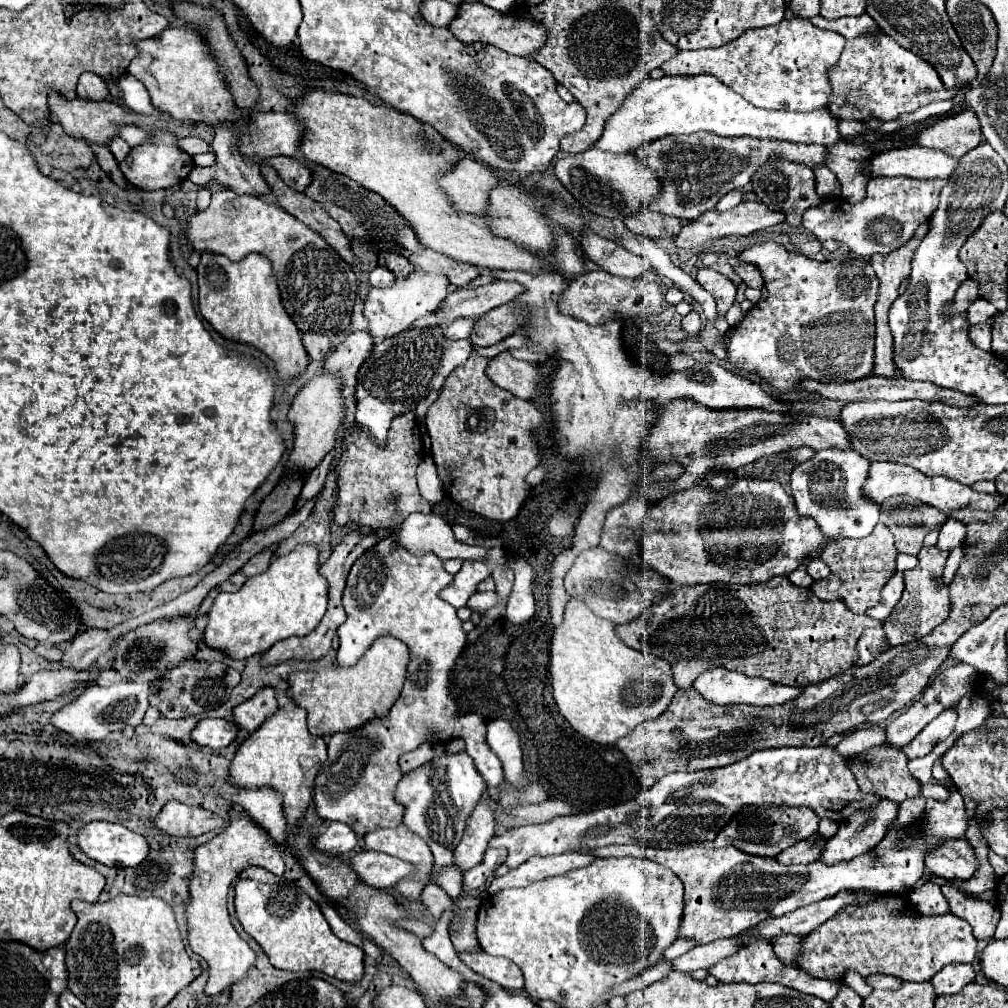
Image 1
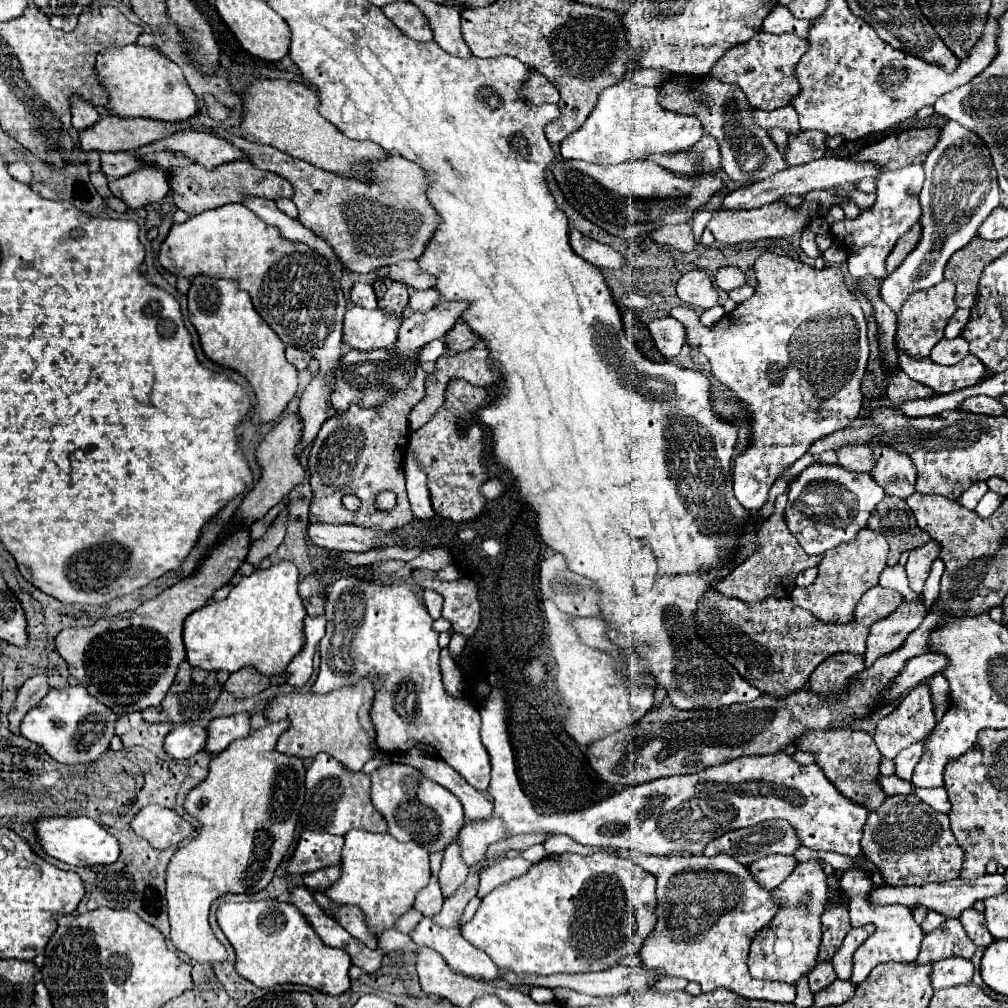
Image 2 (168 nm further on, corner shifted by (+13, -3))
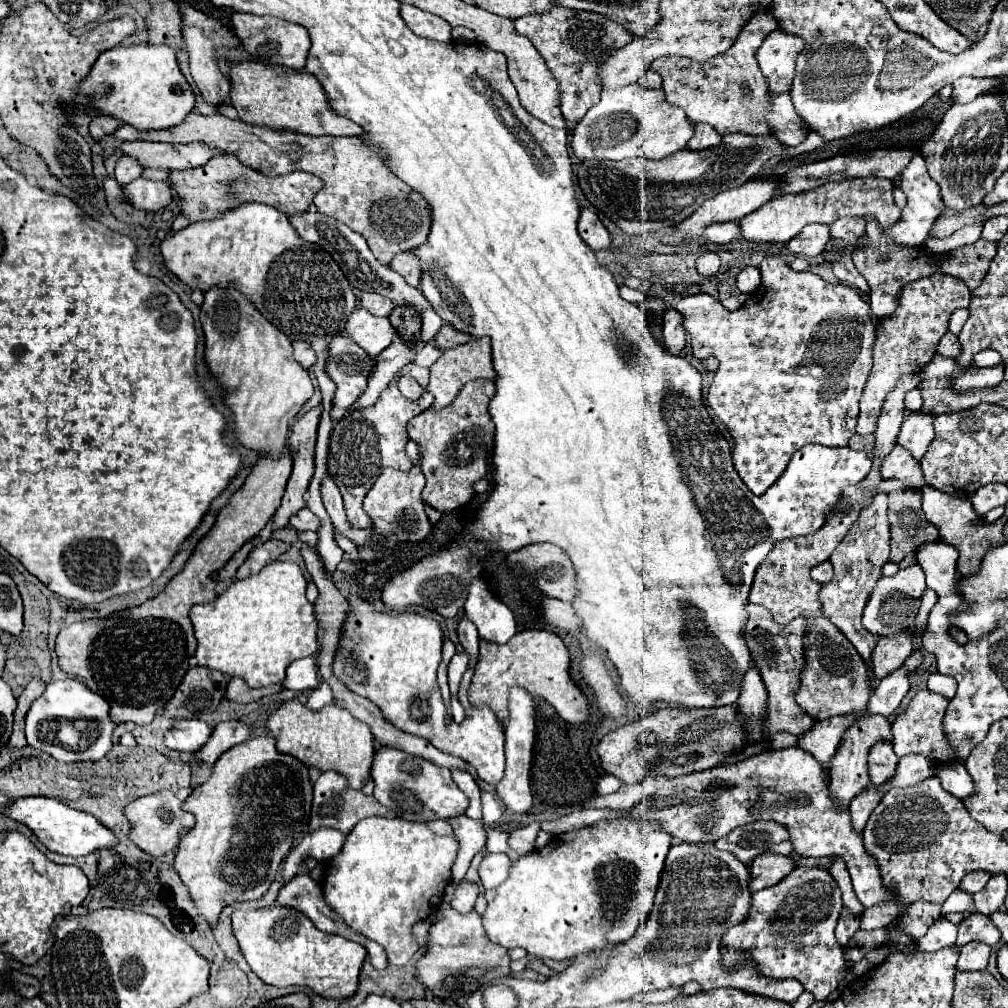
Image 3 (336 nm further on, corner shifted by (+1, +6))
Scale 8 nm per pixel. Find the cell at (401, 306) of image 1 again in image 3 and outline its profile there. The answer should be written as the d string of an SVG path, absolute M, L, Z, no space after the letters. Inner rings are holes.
M364 307L352 311L346 323L346 333L372 357L380 355L396 337L396 329L392 329L388 319L376 317Z

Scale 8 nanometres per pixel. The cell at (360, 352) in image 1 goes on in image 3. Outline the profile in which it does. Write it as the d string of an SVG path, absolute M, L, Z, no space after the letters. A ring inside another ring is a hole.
M322 405L310 409L302 419L296 421L294 433L290 435L290 453L294 457L294 469L290 481L286 485L286 493L282 497L282 505L274 513L274 529L284 529L292 515L296 515L306 503L304 493L308 491L308 483L314 475L314 445L316 431L322 415Z

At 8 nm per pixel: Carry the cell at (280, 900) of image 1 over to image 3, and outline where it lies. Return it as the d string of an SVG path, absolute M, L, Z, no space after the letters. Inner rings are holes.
M280 905L236 909L232 913L232 929L244 959L264 983L274 987L306 985L328 999L352 997L356 993L366 949L360 943L316 929L316 925L298 909Z

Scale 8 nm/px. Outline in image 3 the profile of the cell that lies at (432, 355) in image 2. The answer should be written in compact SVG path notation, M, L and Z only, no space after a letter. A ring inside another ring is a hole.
M430 341L430 343L426 343L426 345L418 351L414 363L418 363L420 367L422 367L422 365L424 365L424 367L430 367L430 365L440 357L440 355L442 355L442 351L436 349L436 345Z

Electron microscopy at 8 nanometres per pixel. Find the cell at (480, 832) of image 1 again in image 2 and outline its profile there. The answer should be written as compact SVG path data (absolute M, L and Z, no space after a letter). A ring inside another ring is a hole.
M450 844L444 852L444 860L442 860L442 868L438 874L440 880L440 888L442 888L442 896L450 898L460 884L464 884L468 876L468 866L462 862L460 858L460 848L458 844Z

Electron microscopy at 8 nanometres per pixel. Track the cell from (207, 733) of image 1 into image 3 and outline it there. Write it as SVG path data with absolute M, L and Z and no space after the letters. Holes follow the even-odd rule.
M180 719L176 725L166 733L166 747L176 751L190 751L196 753L206 741L210 739L212 727L198 719Z

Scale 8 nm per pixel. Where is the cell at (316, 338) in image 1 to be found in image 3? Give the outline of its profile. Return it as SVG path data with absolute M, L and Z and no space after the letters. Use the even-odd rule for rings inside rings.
M296 341L296 343L294 343L294 359L296 359L304 369L308 369L308 367L312 367L312 365L316 363L316 353L314 353L314 349L312 349L308 343Z

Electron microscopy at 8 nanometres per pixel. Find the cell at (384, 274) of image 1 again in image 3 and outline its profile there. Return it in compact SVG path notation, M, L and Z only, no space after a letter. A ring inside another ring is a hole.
M364 291L360 295L360 305L364 309L368 309L370 313L378 315L378 317L388 317L390 311L392 311L392 301L388 301L388 297L376 293L376 291Z

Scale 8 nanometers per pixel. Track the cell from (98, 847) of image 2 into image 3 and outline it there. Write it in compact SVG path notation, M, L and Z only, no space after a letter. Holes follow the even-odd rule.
M24 797L14 801L8 809L6 809L8 817L12 817L14 821L24 823L26 827L30 827L34 831L34 835L50 849L62 855L72 855L72 857L82 857L82 855L90 855L94 851L100 849L110 849L116 847L116 835L102 825L94 815L72 809L56 799L50 797Z

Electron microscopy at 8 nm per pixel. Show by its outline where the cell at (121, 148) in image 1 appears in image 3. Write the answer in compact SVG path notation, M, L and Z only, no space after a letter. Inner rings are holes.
M126 155L126 157L120 157L120 159L118 159L114 177L116 177L116 181L118 181L120 185L126 185L126 183L138 179L138 177L142 175L142 171L144 171L142 165L138 165L136 159L132 159L132 157Z

